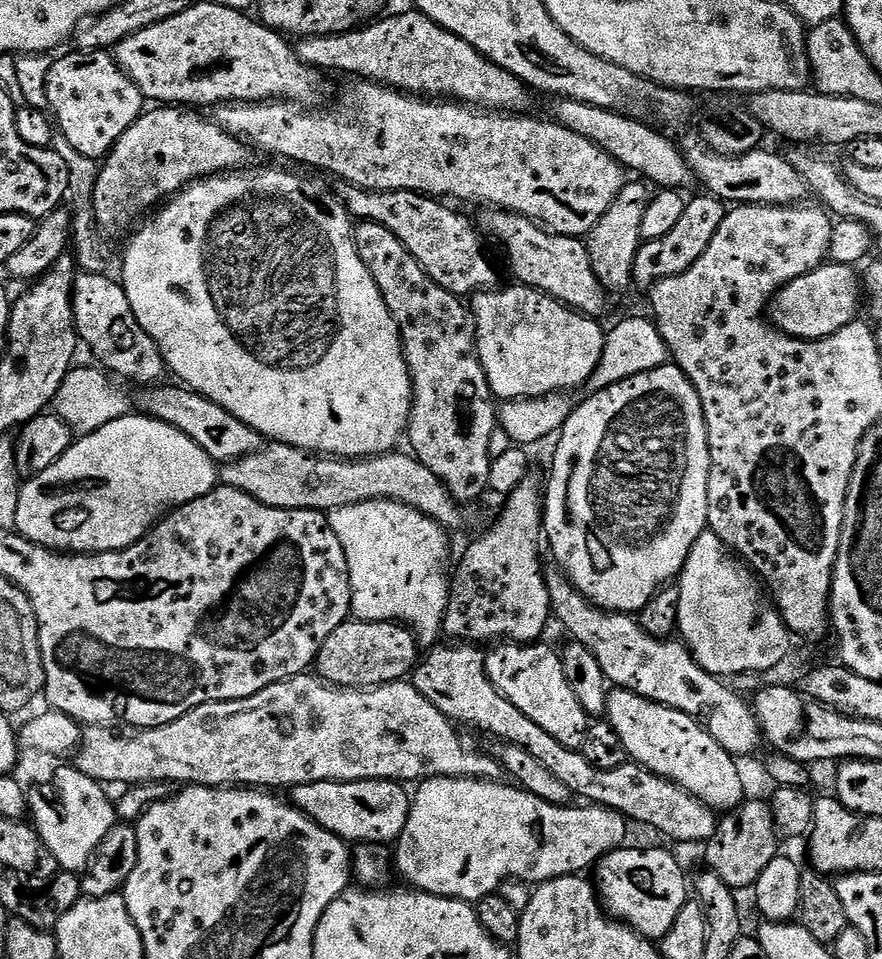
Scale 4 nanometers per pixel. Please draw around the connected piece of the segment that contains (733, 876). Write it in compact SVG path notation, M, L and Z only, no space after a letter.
M745 799L717 823L716 832L703 845L707 871L718 874L733 890L751 889L758 882L762 870L778 855L778 831L771 803L765 800Z

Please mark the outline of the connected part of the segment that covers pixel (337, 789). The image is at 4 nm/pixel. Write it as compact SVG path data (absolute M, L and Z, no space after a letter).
M327 780L298 785L291 789L290 800L299 812L330 830L339 840L356 846L388 846L400 839L406 826L410 792L404 788L407 787L403 783L394 780Z

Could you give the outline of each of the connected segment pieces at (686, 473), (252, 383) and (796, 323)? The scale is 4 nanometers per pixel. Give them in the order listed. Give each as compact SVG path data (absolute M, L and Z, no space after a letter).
M669 362L669 363L667 363L667 364L664 364L664 365L662 365L662 366L661 366L661 367L660 367L660 368L658 368L658 369L654 369L654 370L650 370L650 371L649 371L649 372L648 372L648 373L640 373L640 374L636 374L636 375L634 375L634 376L633 376L633 377L630 377L630 378L626 378L626 380L625 380L625 381L622 381L622 382L618 382L618 384L617 384L617 385L612 385L612 386L610 386L610 387L609 387L609 388L608 388L608 389L603 389L603 390L601 390L601 392L592 392L592 393L591 393L591 395L589 395L589 397L590 397L590 398L589 398L589 400L584 400L584 401L582 401L582 402L581 402L581 404L580 404L580 402L579 402L579 403L577 403L577 404L576 404L576 405L575 405L575 407L573 407L573 409L572 409L572 412L571 412L571 413L570 413L570 415L569 415L569 417L568 417L568 418L566 418L566 422L565 422L565 424L564 424L564 427L563 427L563 428L562 428L562 429L561 429L561 434L562 434L562 440L561 440L561 441L560 441L560 442L559 442L559 443L558 443L558 448L557 448L557 452L556 452L556 453L555 453L555 454L554 454L554 458L553 458L553 460L552 460L552 462L551 462L551 465L550 465L550 471L552 471L552 473L550 473L550 474L549 474L549 476L548 476L548 484L547 484L547 480L546 480L546 487L545 487L545 488L544 488L544 489L543 489L543 492L542 492L542 503L543 503L543 506L544 506L544 522L543 522L543 525L542 525L542 532L543 532L543 535L544 535L544 536L545 536L545 537L546 537L546 544L547 544L547 540L548 540L548 544L549 544L549 546L550 546L550 547L552 547L552 556L553 556L553 558L554 558L554 559L556 559L556 564L555 564L555 567L556 567L556 568L557 568L557 569L559 569L559 571L561 571L561 572L563 572L563 573L564 573L564 575L565 575L565 576L567 576L567 578L568 578L568 580L569 580L569 582L571 582L571 584L572 584L572 585L573 585L573 586L575 586L575 587L576 587L576 588L577 588L577 590L579 590L579 592L580 592L580 593L581 593L581 594L582 594L582 595L583 595L583 596L584 596L584 597L585 597L585 598L587 598L587 600L589 600L589 601L590 601L590 603L591 603L591 604L596 604L596 605L597 605L597 606L599 606L599 608L604 608L604 609L606 609L606 610L607 610L607 612L622 612L622 613L625 613L625 614L639 614L639 612L641 612L641 611L642 611L642 609L643 609L643 608L644 608L644 607L645 607L645 606L646 606L646 602L650 602L650 598L654 598L654 594L655 594L655 593L656 593L656 592L658 592L658 591L660 591L660 589L661 589L661 588L663 588L663 587L665 587L665 586L668 586L668 585L671 585L671 584L672 584L672 583L673 583L673 581L675 581L675 580L676 580L676 579L677 579L677 577L679 577L679 574L680 574L680 571L682 571L682 570L683 570L683 569L684 569L684 563L685 563L685 562L686 562L686 558L687 558L687 557L688 557L688 555L689 555L689 554L690 554L690 550L691 550L691 549L692 549L692 547L693 547L693 546L694 546L694 542L695 542L695 541L696 541L696 539L698 539L698 538L699 538L699 536L700 536L700 535L701 535L701 534L702 534L702 533L703 533L703 532L704 532L704 531L706 531L706 529L707 529L707 528L708 528L708 479L709 479L709 478L710 478L710 446L709 446L709 445L708 445L708 435L707 435L707 434L706 434L706 422L705 422L705 421L704 421L704 411L703 411L703 410L702 410L702 402L701 402L701 401L700 401L700 399L699 399L699 398L698 398L698 390L694 390L694 386L693 386L693 385L692 385L692 383L691 383L691 382L690 382L690 378L686 378L686 374L685 374L685 373L684 373L684 372L683 372L683 370L682 370L682 369L680 369L680 368L679 368L679 367L678 367L678 366L677 366L677 365L676 365L676 363L674 363L674 362Z
M268 168L265 172L248 171L232 170L189 184L163 207L153 211L127 237L122 283L126 298L130 298L130 310L134 310L134 318L138 318L138 326L150 334L162 354L167 371L171 375L173 372L183 387L191 388L222 406L269 441L337 458L381 456L383 452L393 451L408 430L408 419L412 413L412 379L404 361L398 326L374 278L370 278L370 270L362 266L362 258L358 258L356 253L353 217L348 215L341 200L331 201L332 212L328 208L319 208L303 192L303 182L292 172L283 172L280 168Z
M826 262L790 281L769 305L768 316L773 327L802 340L820 340L853 323L862 306L862 280L856 271L853 265Z

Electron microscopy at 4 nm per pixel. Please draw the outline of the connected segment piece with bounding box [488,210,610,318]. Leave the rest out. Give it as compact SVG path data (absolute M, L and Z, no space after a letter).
M503 210L489 211L488 228L500 239L508 260L512 263L512 272L519 283L526 288L536 288L540 292L553 296L567 308L581 312L584 316L600 318L608 308L610 293L598 282L594 266L590 266L588 245L583 239L574 236L557 236L534 220L527 220L516 212Z

